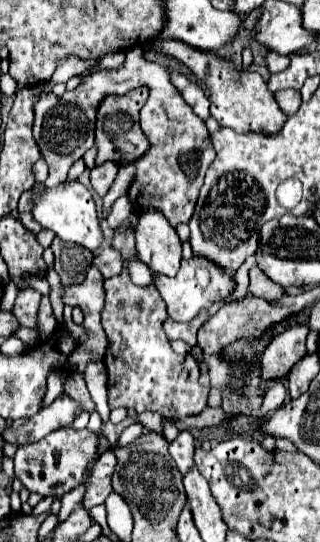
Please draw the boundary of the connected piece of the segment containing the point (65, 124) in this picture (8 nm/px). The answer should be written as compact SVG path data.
M135 46L125 52L125 62L117 70L93 70L83 82L63 96L39 94L37 104L33 106L33 138L39 146L43 160L49 166L47 186L61 184L67 178L71 164L95 144L95 122L97 108L103 98L109 95L123 95L137 88L147 86L149 98L140 111L140 126L149 138L149 150L135 162L135 178L129 186L129 200L137 214L145 210L159 210L173 228L177 224L189 222L199 190L203 186L205 170L215 158L215 150L209 142L209 132L197 114L185 106L185 100L173 90L165 68L143 58L143 48Z

